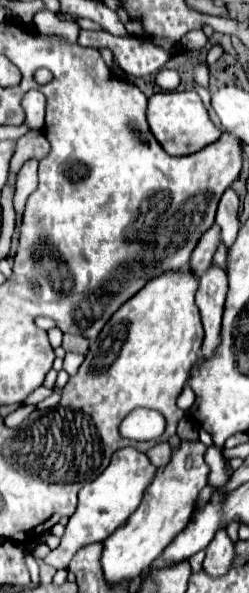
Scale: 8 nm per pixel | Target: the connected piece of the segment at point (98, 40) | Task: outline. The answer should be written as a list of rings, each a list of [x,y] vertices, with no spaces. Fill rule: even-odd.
[[[80,31],[78,43],[82,47],[110,49],[116,65],[128,75],[156,75],[164,63],[170,59],[170,53],[158,49],[148,39],[140,37],[114,37],[104,31]]]

